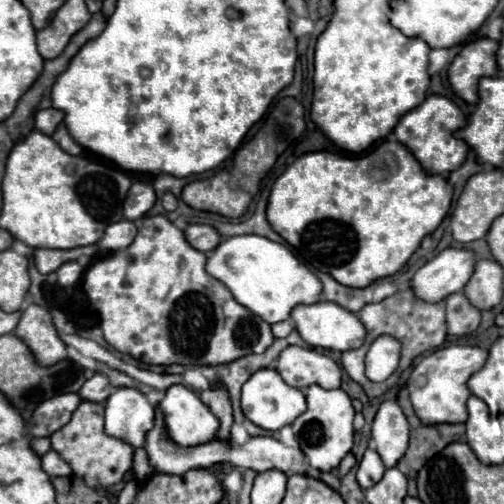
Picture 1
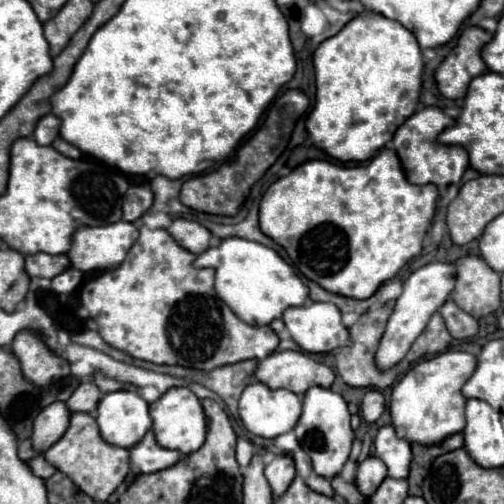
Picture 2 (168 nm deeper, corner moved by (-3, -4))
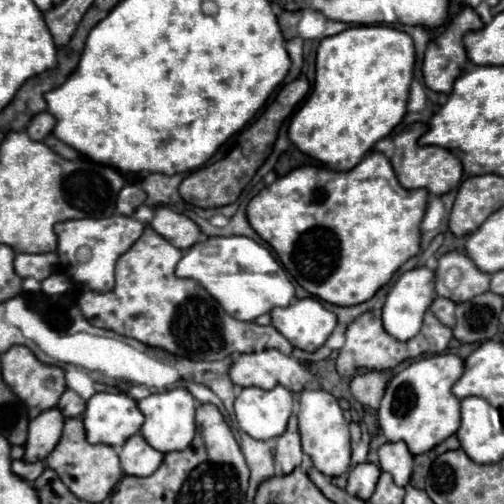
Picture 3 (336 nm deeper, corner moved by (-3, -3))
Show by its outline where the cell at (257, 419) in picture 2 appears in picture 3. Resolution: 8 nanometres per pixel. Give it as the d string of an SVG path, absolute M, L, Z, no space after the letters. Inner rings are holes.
M282 385L274 389L244 387L234 403L238 427L254 439L272 439L286 431L292 413L292 393Z

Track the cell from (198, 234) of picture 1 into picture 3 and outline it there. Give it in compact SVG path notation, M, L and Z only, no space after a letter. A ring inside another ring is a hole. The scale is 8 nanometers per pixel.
M168 207L154 209L154 219L150 221L150 227L182 251L190 249L200 237L200 229L194 221L190 221L186 215L176 213Z

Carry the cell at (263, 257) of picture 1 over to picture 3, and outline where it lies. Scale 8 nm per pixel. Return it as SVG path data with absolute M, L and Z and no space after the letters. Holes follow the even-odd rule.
M208 237L192 245L178 261L176 277L198 281L230 317L240 321L254 321L274 307L290 305L296 299L284 267L266 247L250 237Z

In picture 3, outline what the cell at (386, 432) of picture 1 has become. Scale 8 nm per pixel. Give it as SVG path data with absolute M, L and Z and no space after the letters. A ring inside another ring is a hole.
M402 441L384 443L378 449L378 455L380 455L380 469L390 473L396 485L404 487L412 475L412 453L408 451L408 447Z

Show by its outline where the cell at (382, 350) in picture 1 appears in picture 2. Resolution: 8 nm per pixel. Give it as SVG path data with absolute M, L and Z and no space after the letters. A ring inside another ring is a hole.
M430 262L410 274L410 278L404 282L404 290L400 298L396 300L396 308L388 318L386 332L376 352L376 366L380 372L392 370L406 356L412 342L420 336L420 332L428 324L430 316L448 300L454 286L456 286L456 268L448 262Z

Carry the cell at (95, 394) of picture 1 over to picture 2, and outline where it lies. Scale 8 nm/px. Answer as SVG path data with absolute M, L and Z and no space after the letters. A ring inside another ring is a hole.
M84 382L76 388L76 392L68 398L68 408L72 412L88 412L88 414L96 414L98 402L102 398L100 388L94 382Z

